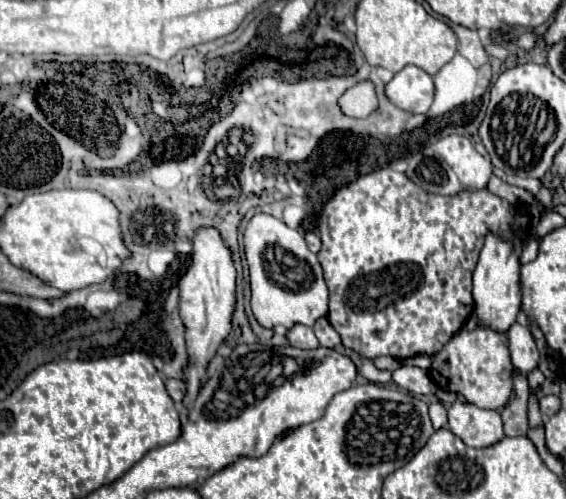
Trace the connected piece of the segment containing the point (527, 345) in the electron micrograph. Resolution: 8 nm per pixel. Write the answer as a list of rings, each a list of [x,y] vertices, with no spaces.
[[[515,322],[509,328],[509,352],[511,352],[511,362],[517,370],[531,372],[539,364],[539,350],[535,346],[535,340],[531,336],[529,326]]]

